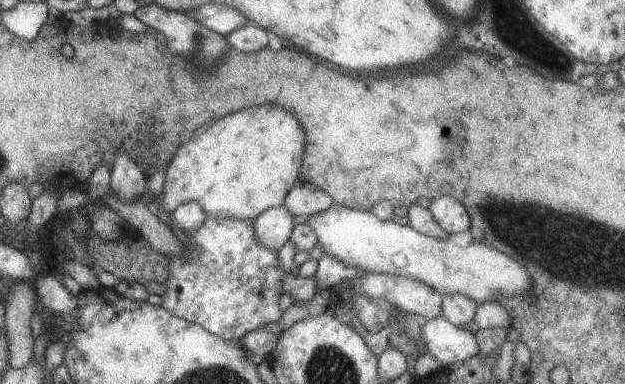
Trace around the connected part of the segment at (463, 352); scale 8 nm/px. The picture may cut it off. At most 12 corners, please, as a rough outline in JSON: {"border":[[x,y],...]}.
{"border":[[442,316],[422,321],[426,353],[442,366],[479,354],[475,334]]}

